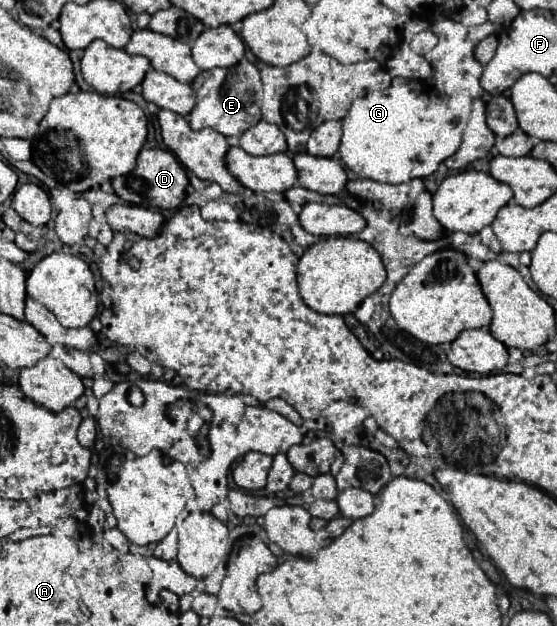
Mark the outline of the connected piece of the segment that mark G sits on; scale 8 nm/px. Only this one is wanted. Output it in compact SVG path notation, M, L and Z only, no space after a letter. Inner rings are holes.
M411 83L391 85L387 89L357 97L345 119L339 153L343 163L359 177L403 183L415 177L427 177L457 153L463 141L463 129L471 115L469 97L449 97L433 91L415 89Z

